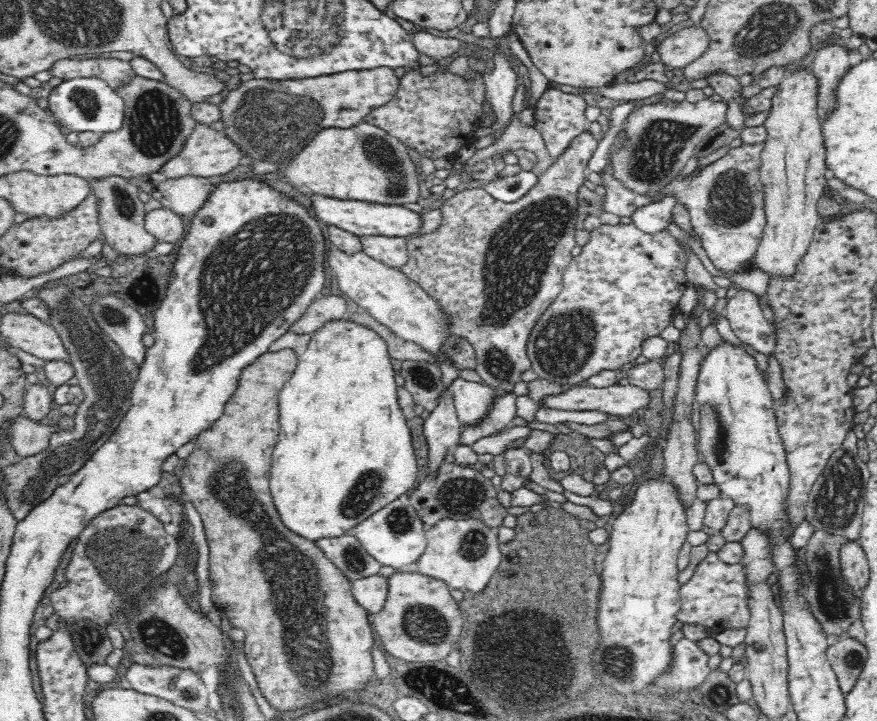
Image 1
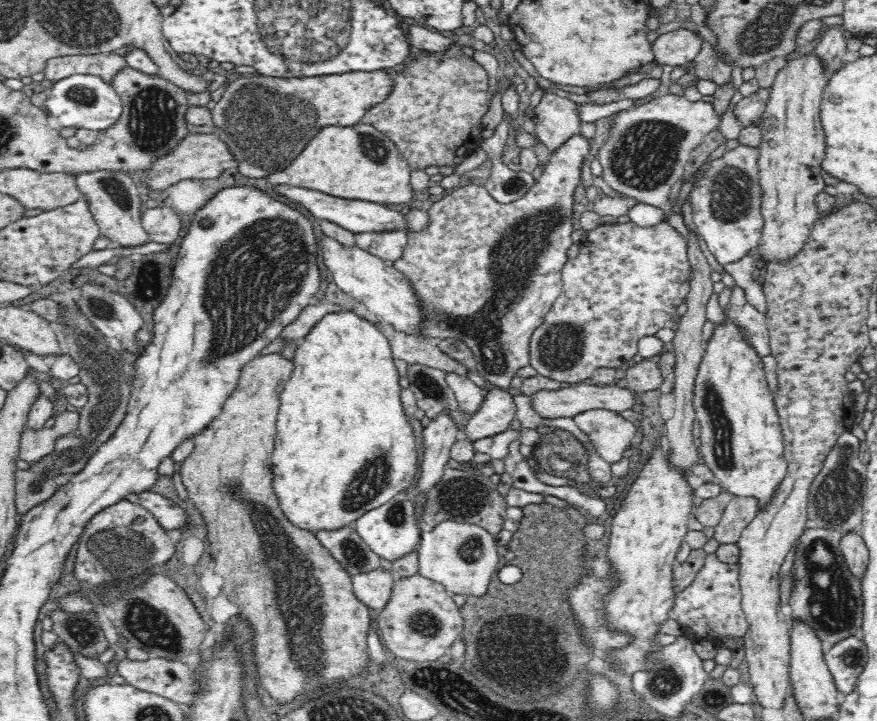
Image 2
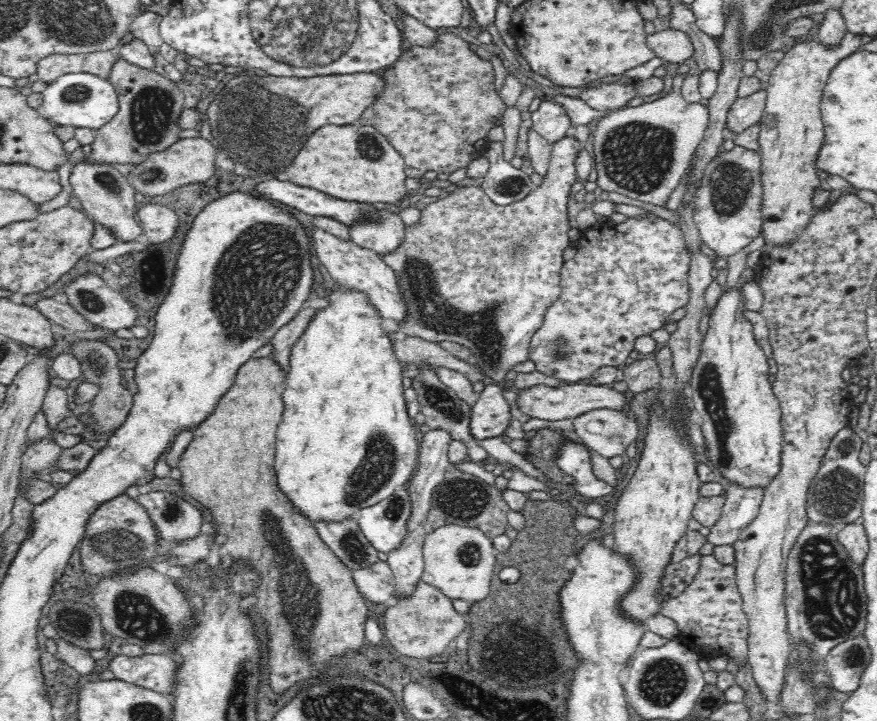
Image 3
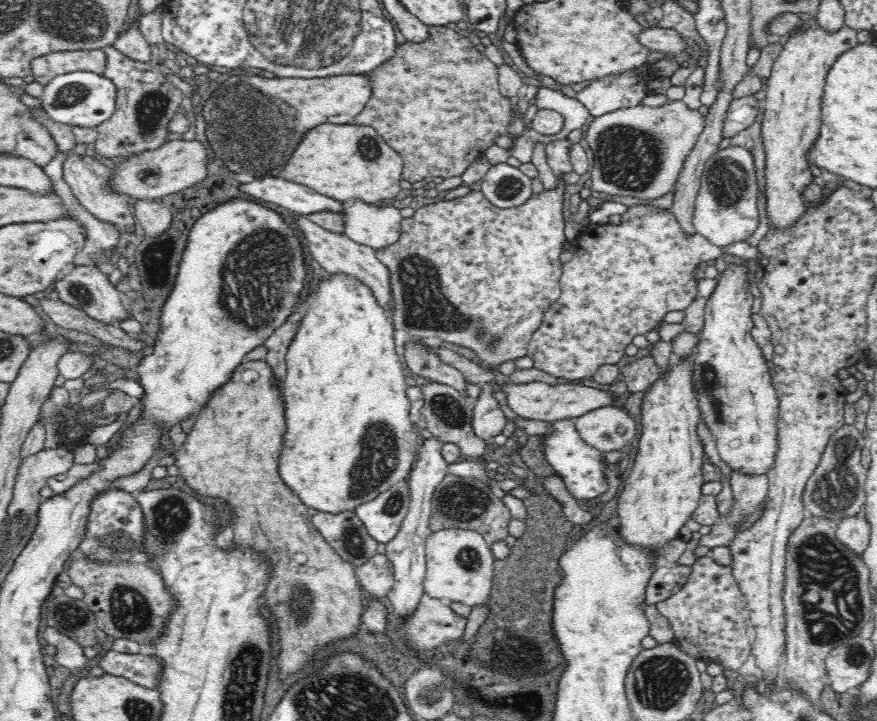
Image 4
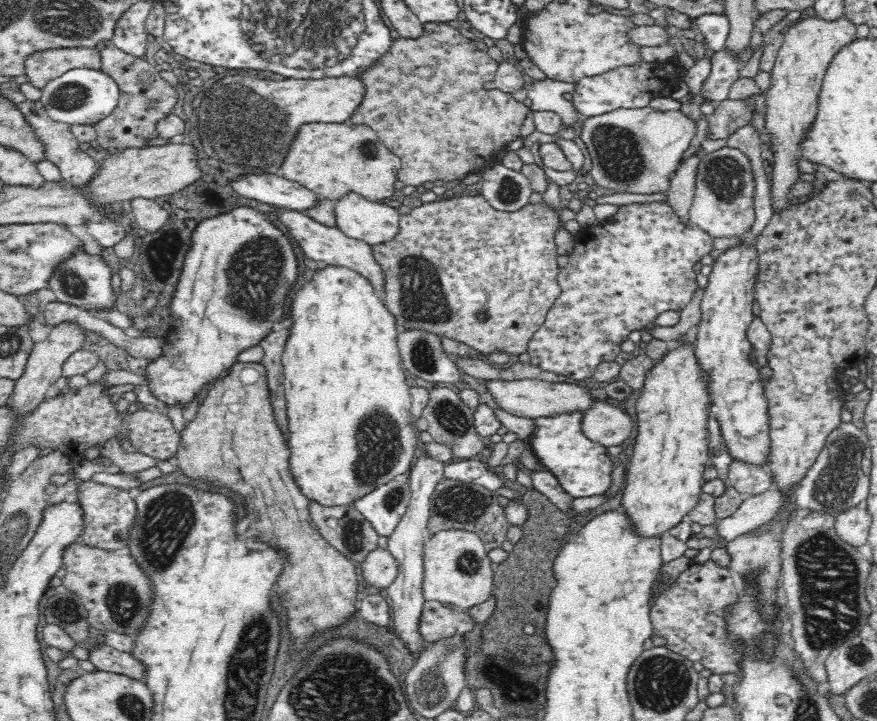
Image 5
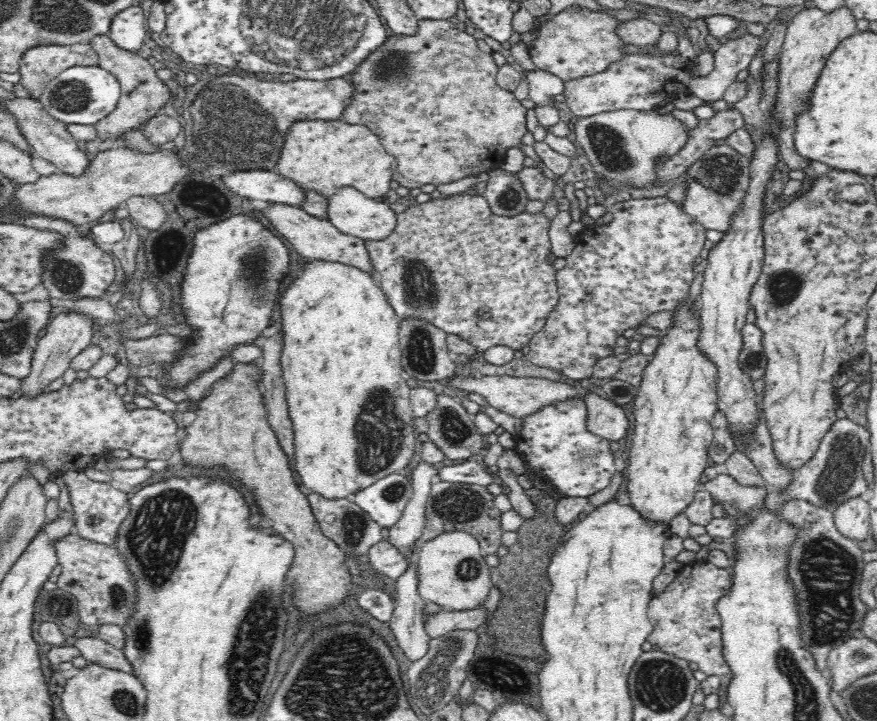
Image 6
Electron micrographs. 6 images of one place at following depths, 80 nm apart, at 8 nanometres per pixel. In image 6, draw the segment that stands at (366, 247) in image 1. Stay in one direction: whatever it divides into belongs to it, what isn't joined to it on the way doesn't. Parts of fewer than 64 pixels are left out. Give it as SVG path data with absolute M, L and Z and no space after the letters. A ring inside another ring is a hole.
M340 186L328 199L328 220L342 233L366 240L383 240L392 234L396 227L396 213L390 205L380 199L368 198L363 192L350 186Z

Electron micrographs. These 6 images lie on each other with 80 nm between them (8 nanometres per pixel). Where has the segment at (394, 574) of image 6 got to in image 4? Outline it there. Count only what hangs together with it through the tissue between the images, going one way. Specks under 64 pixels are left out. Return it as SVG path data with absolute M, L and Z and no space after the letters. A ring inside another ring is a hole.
M384 553L370 556L364 564L355 567L355 573L365 595L376 599L385 600L394 584L394 569Z

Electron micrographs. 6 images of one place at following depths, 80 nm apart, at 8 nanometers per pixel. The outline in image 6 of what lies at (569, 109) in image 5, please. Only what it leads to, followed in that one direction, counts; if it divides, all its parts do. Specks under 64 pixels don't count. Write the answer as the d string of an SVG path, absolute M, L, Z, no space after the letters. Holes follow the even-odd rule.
M539 67L526 70L525 78L529 84L529 96L535 104L554 104L554 96L558 96L564 88L564 81Z

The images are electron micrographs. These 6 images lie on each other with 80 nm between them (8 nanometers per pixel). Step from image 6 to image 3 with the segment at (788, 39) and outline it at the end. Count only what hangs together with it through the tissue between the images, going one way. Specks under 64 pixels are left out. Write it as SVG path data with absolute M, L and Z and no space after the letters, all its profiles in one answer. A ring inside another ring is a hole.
M846 32L844 37L841 39L841 42L838 44L832 44L832 46L820 43L820 39L818 39L818 37L816 37L815 40L808 40L807 42L795 42L795 44L788 51L784 52L782 60L776 64L774 70L771 72L769 77L769 85L766 90L764 114L762 114L761 120L758 122L759 143L761 148L761 183L763 188L761 211L763 214L763 232L764 238L766 239L765 243L768 243L768 245L788 245L789 243L794 243L794 240L796 240L800 232L807 226L808 220L812 218L812 214L814 214L816 210L816 206L812 204L812 192L814 192L814 188L820 187L820 178L818 177L818 174L816 174L817 166L815 162L816 156L818 156L818 152L822 146L822 140L824 140L824 125L820 108L823 90L832 69L840 62L840 60L843 59L843 57L846 57L848 54L852 54L852 52L859 50L858 46L860 46L860 42L861 36L853 34L852 32Z

